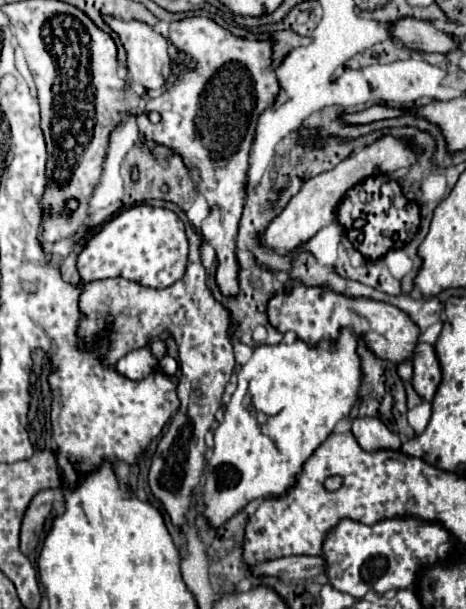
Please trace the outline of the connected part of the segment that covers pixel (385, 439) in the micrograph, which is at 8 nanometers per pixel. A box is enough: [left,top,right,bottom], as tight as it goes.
[352,417,400,451]

